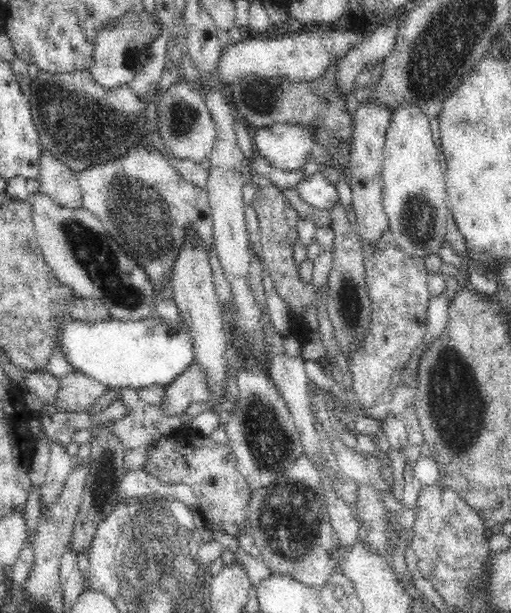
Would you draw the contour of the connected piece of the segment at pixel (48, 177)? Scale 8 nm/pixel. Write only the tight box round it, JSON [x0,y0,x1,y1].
[38,150,83,209]

